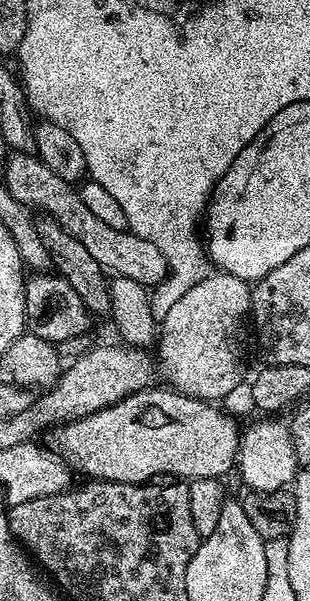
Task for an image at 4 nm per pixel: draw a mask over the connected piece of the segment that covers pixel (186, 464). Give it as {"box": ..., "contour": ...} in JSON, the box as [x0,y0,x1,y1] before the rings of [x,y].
{"box":[56,386,241,483],"contour":[[[152,386],[121,399],[98,412],[73,419],[56,428],[57,447],[62,459],[74,472],[82,471],[93,481],[106,483],[147,483],[158,477],[176,477],[181,481],[218,479],[234,470],[238,462],[241,434],[235,420],[224,415],[217,405],[184,395],[174,389]]]}

